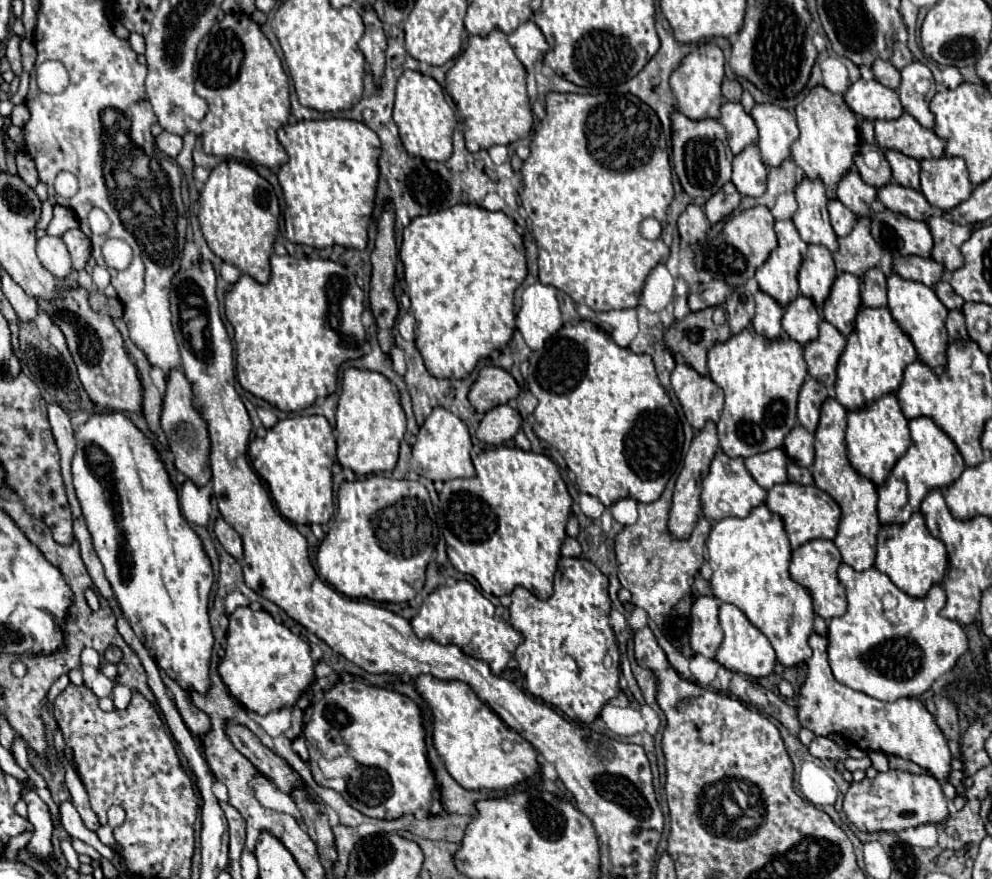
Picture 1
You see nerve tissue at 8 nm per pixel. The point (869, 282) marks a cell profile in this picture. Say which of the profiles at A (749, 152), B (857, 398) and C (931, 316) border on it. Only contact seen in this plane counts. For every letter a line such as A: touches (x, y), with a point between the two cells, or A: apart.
A: apart
B: touches (873, 306)
C: touches (886, 289)

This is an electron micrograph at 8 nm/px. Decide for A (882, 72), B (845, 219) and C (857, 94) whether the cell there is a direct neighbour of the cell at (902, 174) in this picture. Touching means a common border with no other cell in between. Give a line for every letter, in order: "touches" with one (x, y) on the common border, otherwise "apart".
A: apart
B: apart
C: apart

